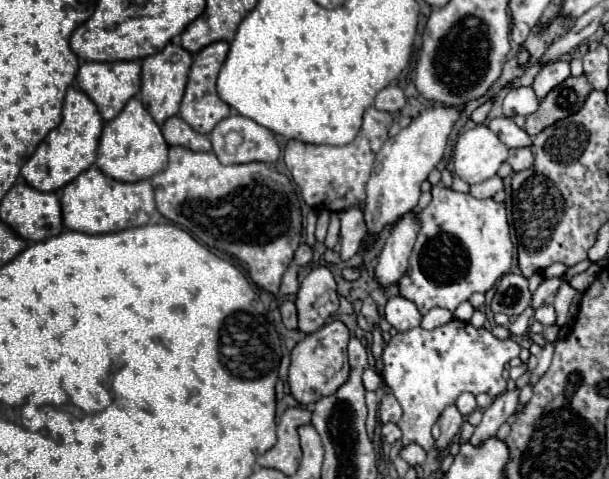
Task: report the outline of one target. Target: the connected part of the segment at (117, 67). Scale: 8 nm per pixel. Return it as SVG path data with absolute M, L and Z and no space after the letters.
M82 62L76 74L78 86L98 106L104 120L112 120L124 104L140 92L140 64L138 62Z

